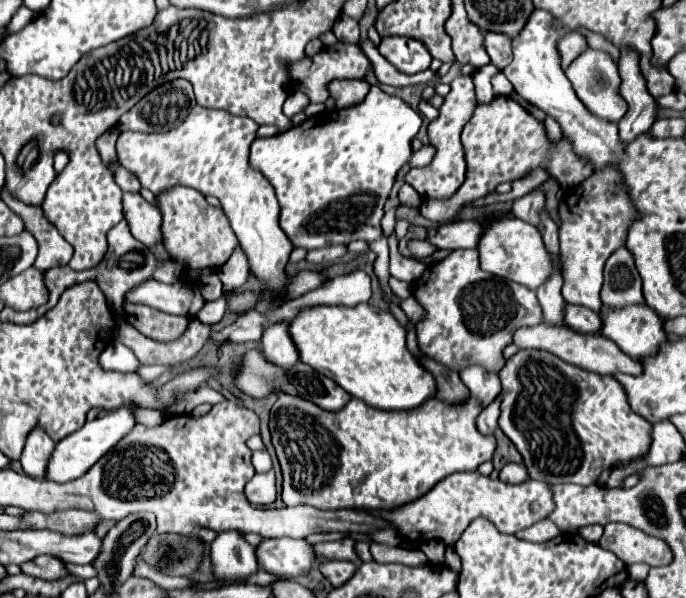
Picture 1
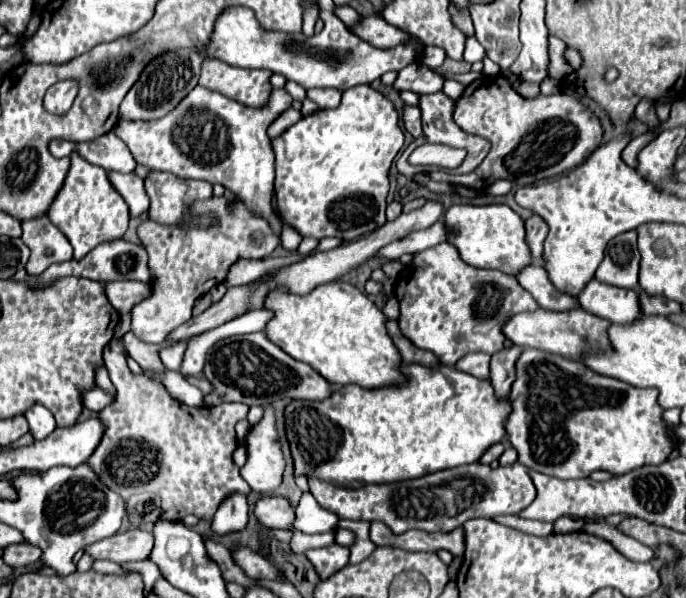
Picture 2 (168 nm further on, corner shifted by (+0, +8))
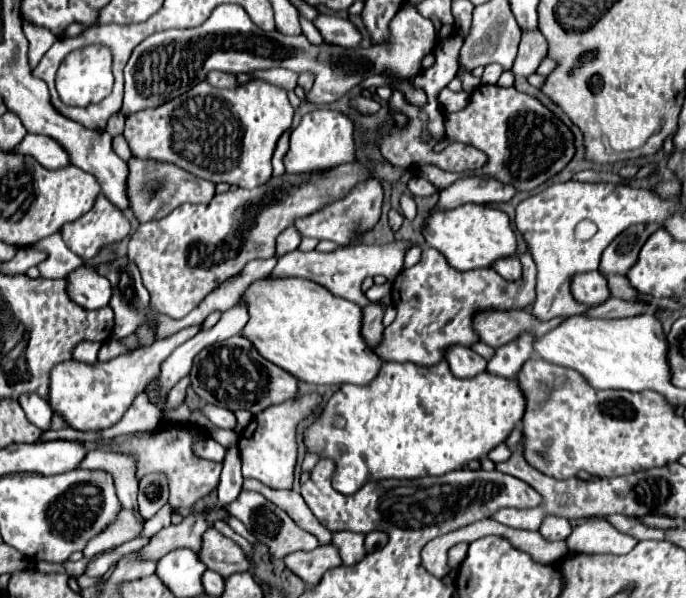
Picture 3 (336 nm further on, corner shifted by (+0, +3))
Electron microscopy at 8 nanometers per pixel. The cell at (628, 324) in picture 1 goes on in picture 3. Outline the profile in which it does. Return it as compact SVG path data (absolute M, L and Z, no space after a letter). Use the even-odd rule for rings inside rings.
M599 271L579 273L571 279L571 295L583 305L601 305L609 299L607 281Z

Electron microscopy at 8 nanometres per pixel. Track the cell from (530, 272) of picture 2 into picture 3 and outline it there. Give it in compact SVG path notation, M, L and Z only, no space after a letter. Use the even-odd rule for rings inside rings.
M503 257L501 261L495 261L495 265L491 267L507 281L517 281L521 277L521 263L517 257Z

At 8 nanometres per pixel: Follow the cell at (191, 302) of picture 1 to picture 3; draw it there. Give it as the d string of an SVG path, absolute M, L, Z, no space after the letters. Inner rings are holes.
M83 263L79 269L67 275L67 293L71 301L83 305L83 309L105 307L111 299L111 285L101 277L93 265Z

